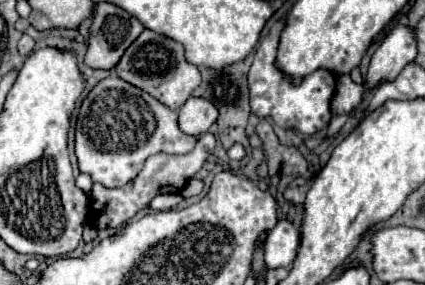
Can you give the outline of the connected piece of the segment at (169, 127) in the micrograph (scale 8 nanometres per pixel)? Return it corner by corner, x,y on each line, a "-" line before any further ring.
112,73
88,93
78,113
76,157
80,171
88,173
92,181
106,187
122,187
140,173
150,155
190,153
196,145
196,137
182,133
176,119
178,113
174,109
168,109
150,93
122,81

